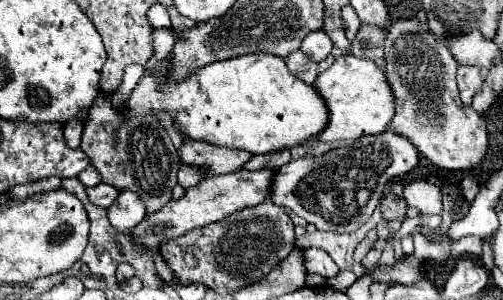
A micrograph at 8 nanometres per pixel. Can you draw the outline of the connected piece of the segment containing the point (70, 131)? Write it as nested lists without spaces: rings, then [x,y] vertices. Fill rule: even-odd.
[[[69,120],[69,122],[65,124],[65,132],[63,132],[63,134],[65,134],[65,142],[67,142],[69,148],[79,148],[81,132],[83,132],[83,128],[81,128],[79,120]]]

